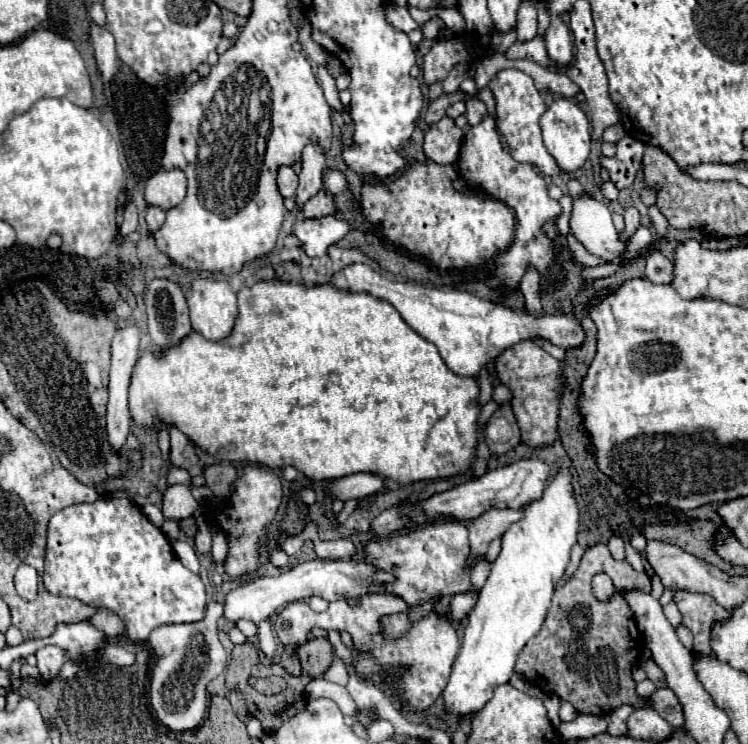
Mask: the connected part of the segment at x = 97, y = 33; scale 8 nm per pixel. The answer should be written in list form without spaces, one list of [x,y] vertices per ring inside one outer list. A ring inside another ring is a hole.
[[[92,23],[90,37],[94,43],[94,55],[96,55],[102,79],[104,79],[104,83],[110,83],[118,71],[118,55],[114,49],[114,35],[106,27]]]

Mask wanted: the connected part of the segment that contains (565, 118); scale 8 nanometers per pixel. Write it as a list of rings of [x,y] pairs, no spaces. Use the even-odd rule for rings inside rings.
[[[556,99],[548,111],[540,117],[540,129],[542,129],[542,137],[544,137],[544,145],[548,149],[548,153],[556,159],[558,167],[566,173],[574,173],[578,171],[588,155],[590,155],[590,123],[588,117],[584,115],[584,111],[578,107],[578,103],[574,103],[572,99]]]

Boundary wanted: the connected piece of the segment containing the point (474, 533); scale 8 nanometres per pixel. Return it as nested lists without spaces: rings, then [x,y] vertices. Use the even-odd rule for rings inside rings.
[[[492,507],[486,513],[482,513],[476,519],[468,521],[468,531],[470,531],[470,547],[476,559],[480,559],[486,549],[488,543],[496,537],[502,537],[508,527],[516,521],[520,521],[524,517],[524,507],[522,509],[498,509]]]

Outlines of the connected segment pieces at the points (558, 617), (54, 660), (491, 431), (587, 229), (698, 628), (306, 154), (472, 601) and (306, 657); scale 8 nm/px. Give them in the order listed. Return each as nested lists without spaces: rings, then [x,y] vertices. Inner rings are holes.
[[[604,543],[586,549],[576,573],[566,585],[556,589],[544,627],[520,651],[516,671],[544,693],[554,693],[572,703],[578,713],[606,715],[620,705],[646,707],[648,699],[640,699],[634,693],[632,681],[632,665],[642,655],[642,639],[634,615],[618,593],[608,601],[594,597],[592,577],[596,573],[610,575],[616,589],[650,591],[650,577],[634,571],[626,559],[616,561]]]
[[[48,645],[40,651],[36,651],[36,659],[38,659],[38,671],[42,673],[42,677],[46,681],[50,681],[60,673],[62,665],[66,663],[66,649]]]
[[[510,403],[500,405],[494,415],[486,423],[486,443],[492,455],[500,455],[510,451],[520,443],[520,431],[512,413]]]
[[[588,195],[576,197],[570,215],[570,233],[590,253],[620,263],[626,245],[620,243],[616,227],[612,225],[610,211],[604,201],[596,201]]]
[[[676,591],[674,603],[682,613],[682,625],[686,625],[694,635],[694,653],[714,655],[710,649],[710,629],[714,621],[724,621],[730,617],[730,611],[720,607],[706,593]]]
[[[312,141],[302,151],[302,171],[300,171],[300,185],[296,203],[304,205],[312,195],[322,189],[322,173],[326,165],[326,151],[318,141]]]
[[[472,589],[464,595],[456,595],[452,598],[452,607],[450,607],[450,617],[444,617],[444,621],[452,623],[452,625],[458,625],[460,619],[464,619],[476,605],[478,601],[478,589]]]
[[[312,639],[296,647],[294,657],[302,665],[302,673],[308,677],[322,677],[322,673],[332,663],[332,645],[328,639]]]

